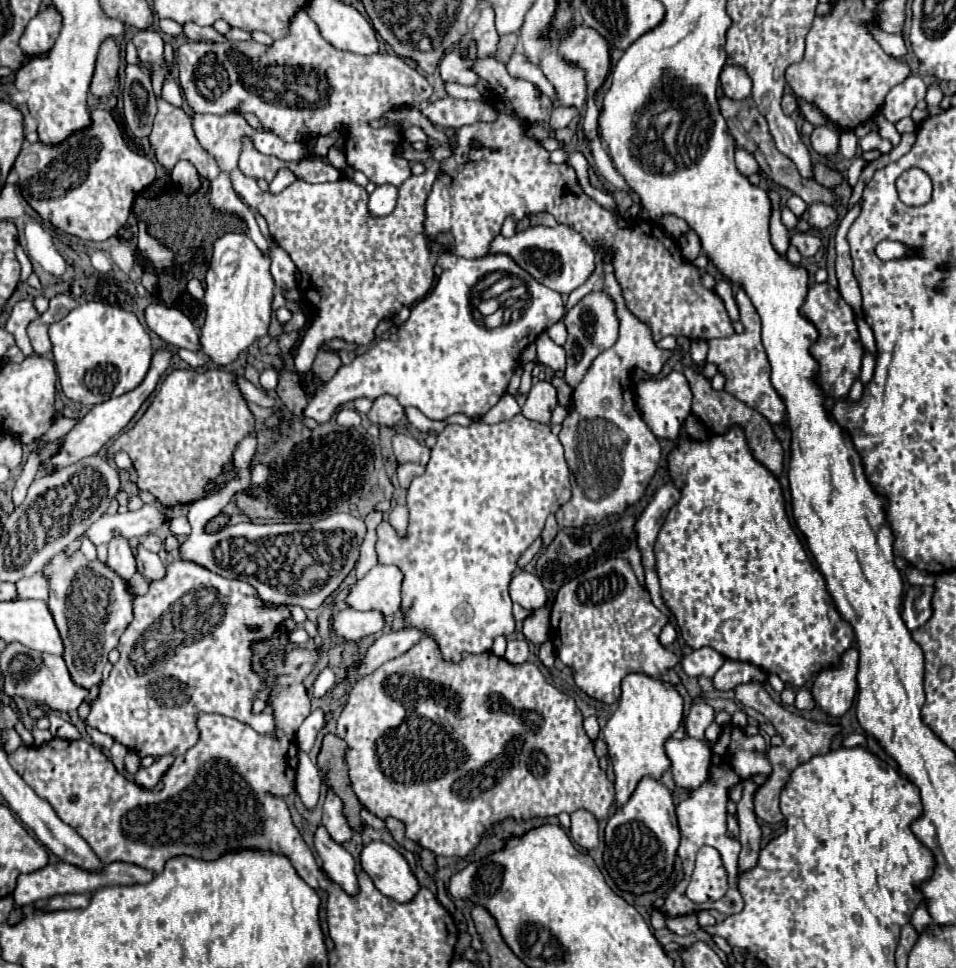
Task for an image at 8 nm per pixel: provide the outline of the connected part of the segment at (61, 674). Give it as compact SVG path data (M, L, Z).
M9 643L1 653L1 671L3 671L3 693L11 699L27 699L37 703L39 707L47 707L59 713L77 711L77 707L89 695L89 689L79 687L63 661L61 655L49 655L33 651L21 643Z

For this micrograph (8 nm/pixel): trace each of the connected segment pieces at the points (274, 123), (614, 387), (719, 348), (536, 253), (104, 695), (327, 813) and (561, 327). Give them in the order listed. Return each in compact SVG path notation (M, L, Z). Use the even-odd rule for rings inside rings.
M299 11L295 15L289 35L285 39L273 41L273 45L263 45L253 39L223 43L189 41L175 51L175 63L179 69L179 83L185 101L193 113L253 113L261 121L265 131L271 131L289 143L327 135L335 129L351 133L359 125L371 125L371 121L379 121L391 109L417 107L425 103L433 93L433 87L427 77L397 55L355 55L333 47L321 37L319 27L305 11Z
M609 271L603 277L603 291L609 295L609 299L615 303L615 315L619 319L619 339L617 343L609 349L603 351L595 361L581 385L575 389L573 399L575 399L575 411L563 421L563 429L559 433L559 439L565 447L565 459L571 471L571 499L559 507L555 513L559 527L585 527L585 525L597 525L603 519L623 513L627 507L639 503L645 495L645 489L651 481L651 477L657 471L657 463L661 457L661 447L657 437L649 431L645 421L641 419L637 405L635 405L635 389L631 381L631 371L633 369L643 369L647 375L659 375L667 359L673 355L673 351L659 349L655 341L651 339L651 331L645 323L637 321L625 307L625 299L621 295L619 283L615 281L615 275Z
M743 289L737 291L735 301L739 305L741 323L745 325L745 331L741 335L733 333L731 337L725 337L725 339L711 339L709 341L707 361L715 363L719 367L719 371L723 371L727 375L727 383L725 383L725 391L727 393L735 395L737 399L741 399L749 407L761 411L761 415L765 415L771 425L781 423L781 421L785 421L785 405L783 405L781 397L777 397L777 391L771 385L769 363L767 363L767 355L765 355L765 349L763 349L763 343L761 343L760 317Z
M557 225L553 229L529 227L513 235L511 239L503 239L503 235L497 235L497 239L493 239L491 253L507 253L533 279L561 295L569 295L573 289L581 287L595 271L595 251L585 243L585 239L579 233L565 225Z
M173 561L171 565L167 565L167 575L165 579L161 581L153 581L149 585L149 593L147 595L141 595L133 601L133 621L129 623L129 627L125 629L125 633L121 635L121 641L117 645L121 657L119 661L113 665L111 669L111 675L109 679L101 685L101 691L99 691L99 697L95 701L95 705L91 707L89 711L89 717L87 721L99 729L101 733L109 733L115 741L119 741L121 745L125 745L127 749L131 751L137 751L137 755L145 757L145 755L155 755L155 757L161 757L161 755L183 755L187 749L191 749L197 741L199 741L199 729L197 729L197 717L201 713L217 713L217 715L225 715L225 717L233 717L237 721L243 721L243 717L247 717L251 713L251 705L257 697L259 691L265 689L267 681L257 673L253 671L253 645L257 639L261 637L271 637L275 631L279 631L281 623L291 617L291 611L289 611L289 605L273 605L273 607L267 607L263 603L263 599L259 597L257 589L245 581L239 581L239 579L225 579L225 577L219 577L215 573L211 573L209 569L197 565L197 563L191 563L191 561Z
M327 791L325 807L323 807L323 825L325 825L325 829L329 831L329 835L331 835L337 843L345 843L345 841L349 841L351 835L353 835L351 827L347 825L345 817L341 815L341 807L343 807L341 799L339 799L335 793Z
M561 317L555 325L551 325L547 329L547 335L557 343L557 345L565 345L567 341L567 329L565 329L565 317Z

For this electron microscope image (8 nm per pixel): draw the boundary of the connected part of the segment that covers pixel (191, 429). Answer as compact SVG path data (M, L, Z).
M215 367L205 373L197 373L193 369L175 369L165 377L143 417L129 431L117 435L117 439L109 445L107 457L115 457L115 453L125 451L137 469L137 487L141 491L149 491L165 505L195 501L205 497L205 485L223 473L223 467L233 459L235 445L249 431L253 431L253 427L253 413L237 387L237 375L233 371L225 367Z

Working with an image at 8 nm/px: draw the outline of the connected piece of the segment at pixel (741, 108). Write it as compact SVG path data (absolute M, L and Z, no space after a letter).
M721 97L719 99L719 105L721 105L721 113L725 115L725 121L727 121L727 127L731 131L731 135L735 137L735 143L737 147L743 147L747 151L753 151L757 163L759 163L759 169L775 183L775 185L781 185L781 187L787 187L791 189L795 195L799 195L805 203L817 203L817 201L823 201L823 203L831 203L831 205L837 205L837 197L833 191L829 189L823 189L817 181L813 179L805 179L799 175L795 163L783 155L775 143L773 143L773 137L769 135L769 127L767 127L767 121L765 117L757 111L755 103L751 97L747 99L741 99L741 101L735 101L735 99L729 99L729 97Z

